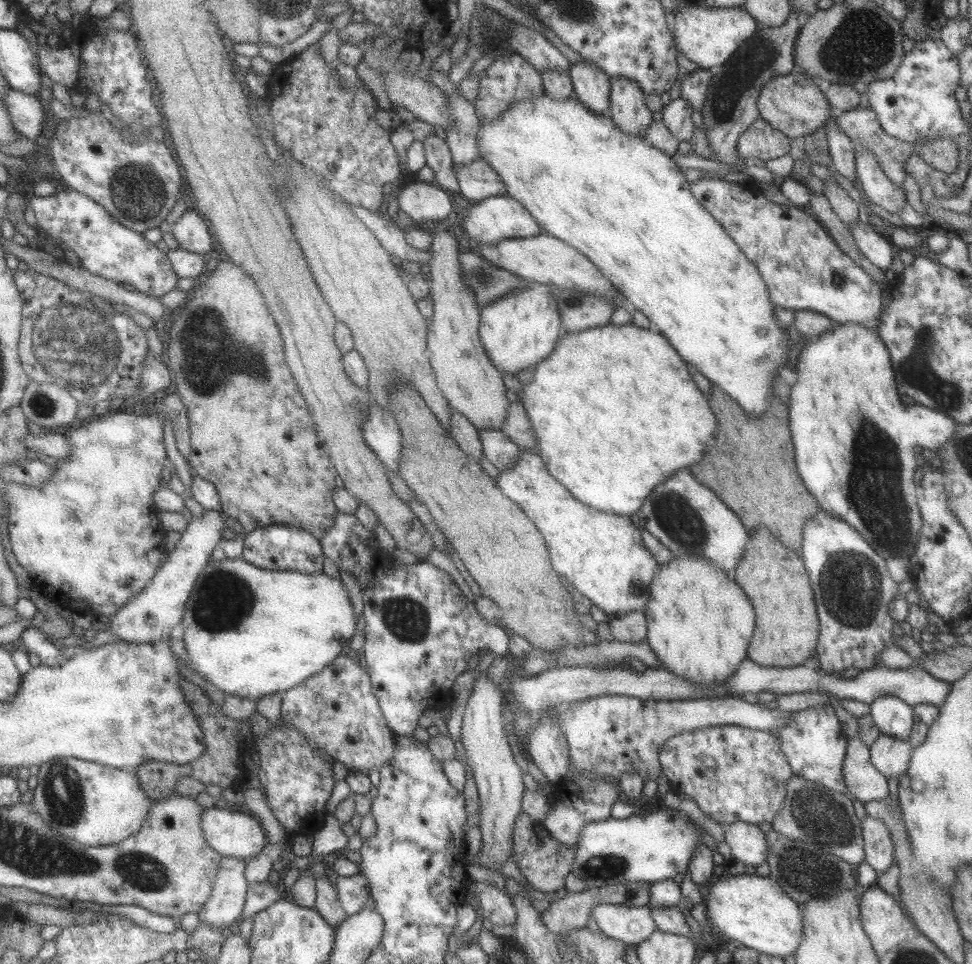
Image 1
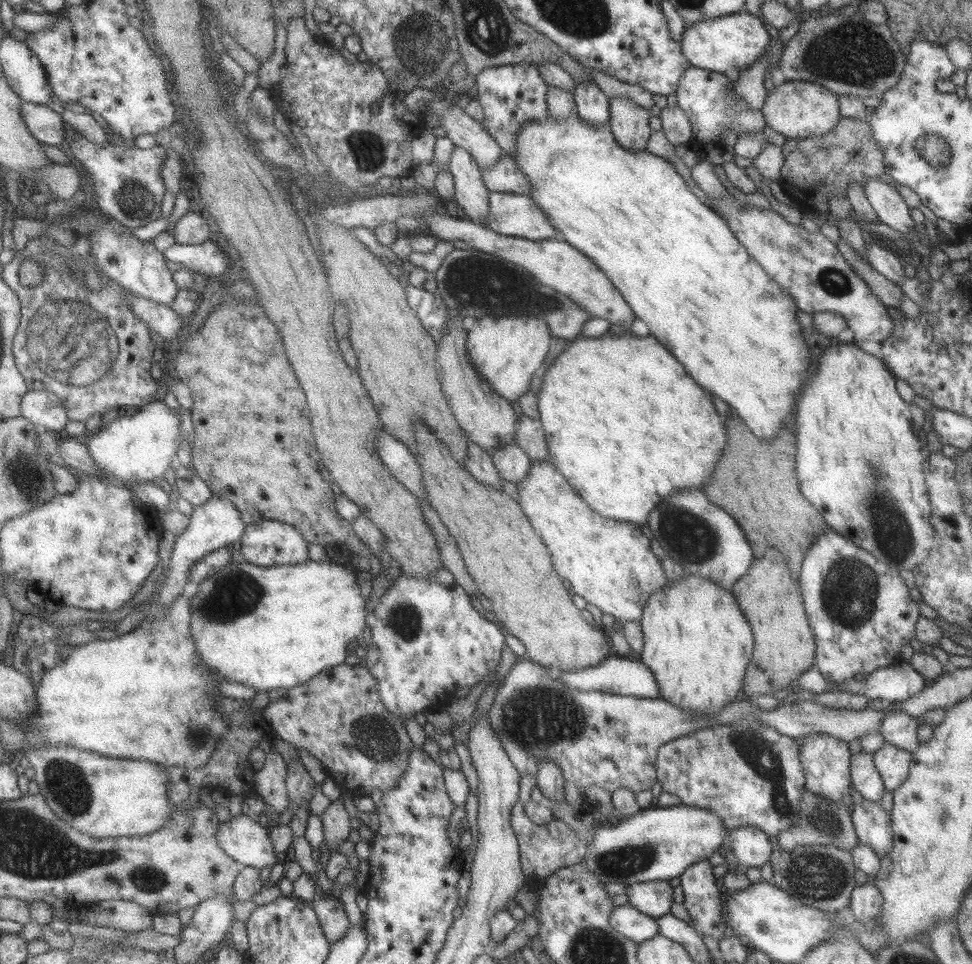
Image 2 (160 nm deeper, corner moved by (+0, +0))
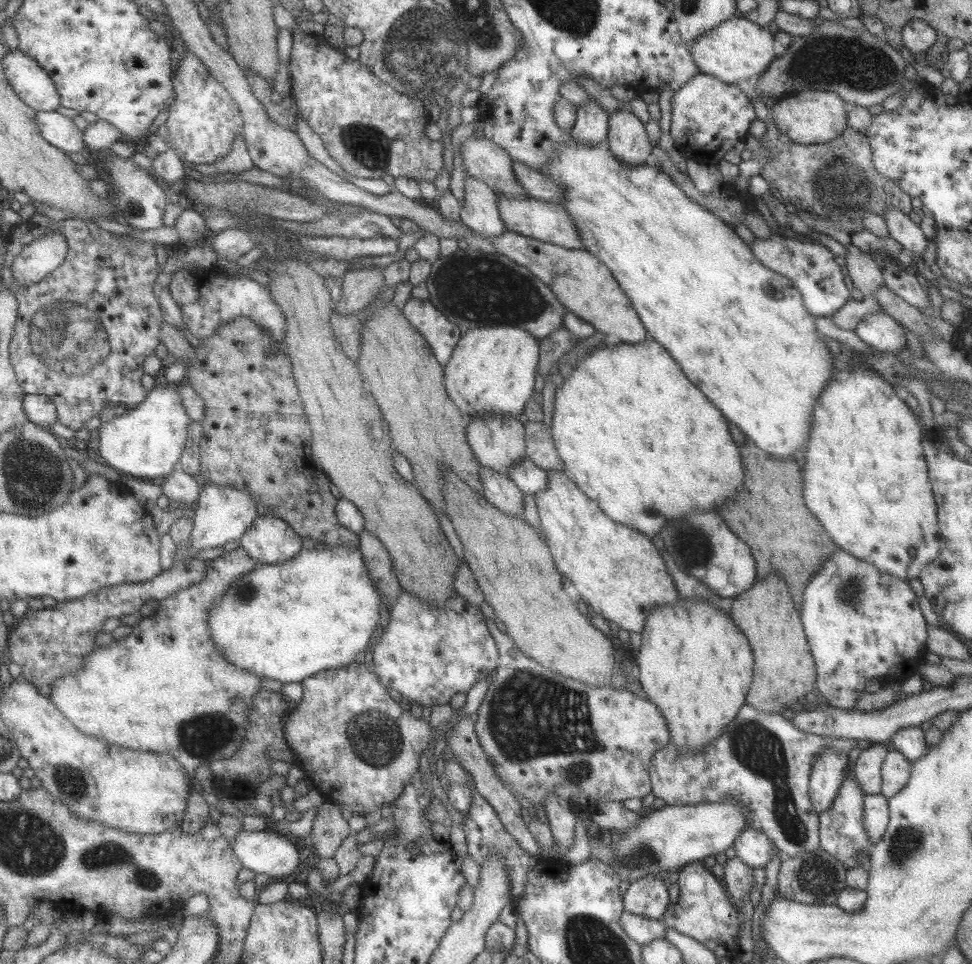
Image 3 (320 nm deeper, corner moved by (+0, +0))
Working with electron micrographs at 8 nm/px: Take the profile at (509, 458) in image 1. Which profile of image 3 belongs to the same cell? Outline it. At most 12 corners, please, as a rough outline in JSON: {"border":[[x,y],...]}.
{"border":[[526,456],[510,470],[509,478],[525,495],[545,490],[548,471]]}

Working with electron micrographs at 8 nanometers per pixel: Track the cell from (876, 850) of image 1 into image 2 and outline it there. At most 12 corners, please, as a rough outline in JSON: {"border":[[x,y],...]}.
{"border":[[878,802],[853,804],[859,843],[880,857],[891,852],[890,818]]}

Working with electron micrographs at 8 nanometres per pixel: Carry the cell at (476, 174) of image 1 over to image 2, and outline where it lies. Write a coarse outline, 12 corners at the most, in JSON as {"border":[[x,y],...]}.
{"border":[[509,155],[481,172],[489,191],[527,195],[529,179]]}

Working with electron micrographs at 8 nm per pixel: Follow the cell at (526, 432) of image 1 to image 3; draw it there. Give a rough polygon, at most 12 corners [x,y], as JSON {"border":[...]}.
{"border":[[524,425],[526,457],[543,470],[563,470],[550,430]]}

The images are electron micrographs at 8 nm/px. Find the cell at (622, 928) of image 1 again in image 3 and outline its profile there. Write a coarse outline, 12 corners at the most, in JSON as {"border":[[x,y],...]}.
{"border":[[621,912],[625,934],[643,946],[664,938],[661,920]]}

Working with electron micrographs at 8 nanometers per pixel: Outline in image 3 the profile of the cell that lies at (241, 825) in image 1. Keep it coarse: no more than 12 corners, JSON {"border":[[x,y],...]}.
{"border":[[272,829],[241,831],[245,869],[271,881],[297,873],[298,846]]}

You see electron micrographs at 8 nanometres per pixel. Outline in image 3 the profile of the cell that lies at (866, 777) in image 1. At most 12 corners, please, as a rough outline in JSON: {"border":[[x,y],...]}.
{"border":[[870,744],[855,760],[864,794],[879,794],[887,748]]}

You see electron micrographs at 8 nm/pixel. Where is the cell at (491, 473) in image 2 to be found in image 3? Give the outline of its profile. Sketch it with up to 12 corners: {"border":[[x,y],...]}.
{"border":[[486,466],[478,473],[487,503],[523,517],[523,494]]}

